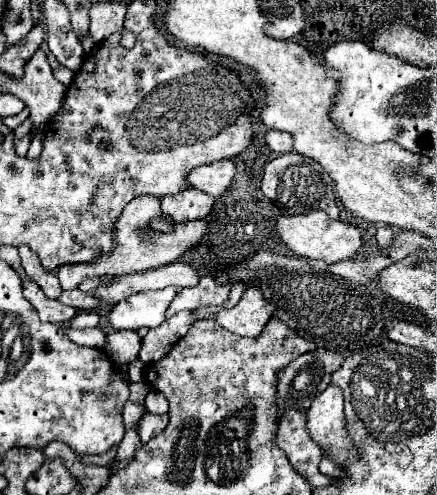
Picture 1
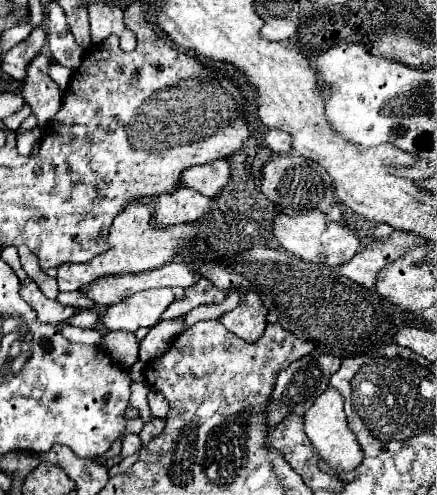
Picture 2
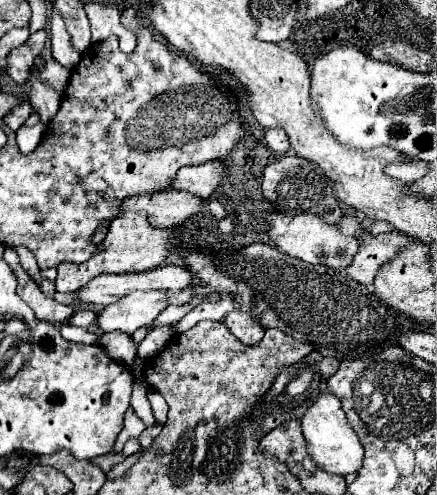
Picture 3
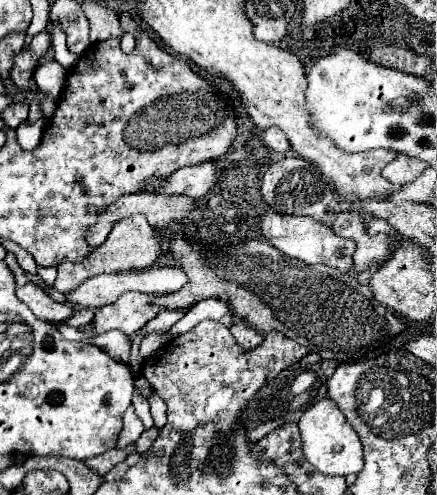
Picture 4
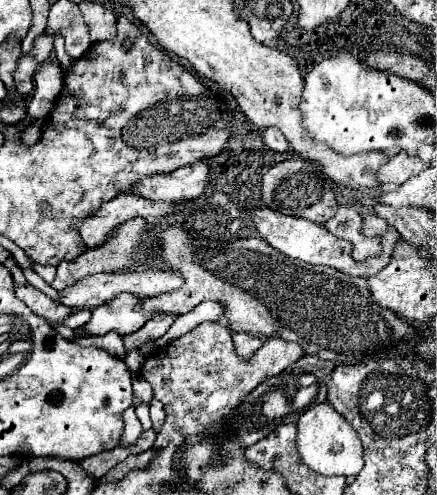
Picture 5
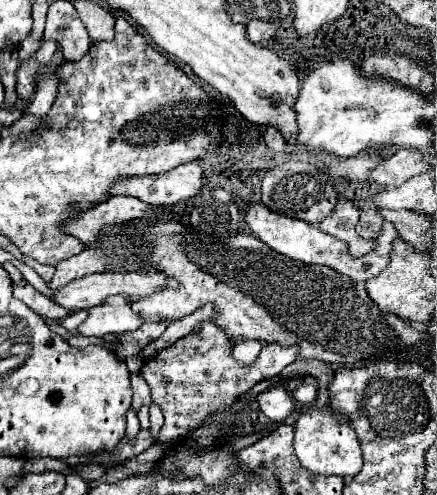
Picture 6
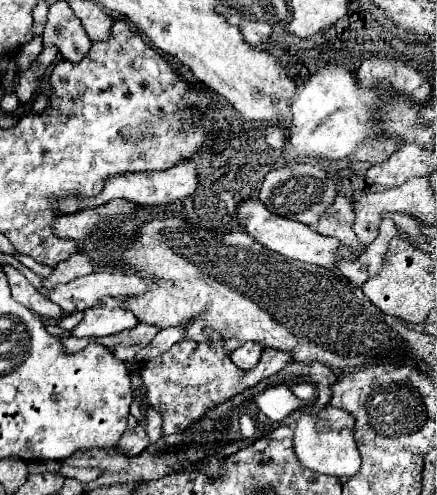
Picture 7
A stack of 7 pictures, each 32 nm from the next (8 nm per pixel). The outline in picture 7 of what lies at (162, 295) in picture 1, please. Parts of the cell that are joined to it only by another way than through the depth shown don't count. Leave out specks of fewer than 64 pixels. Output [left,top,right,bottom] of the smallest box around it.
[72,298,138,338]

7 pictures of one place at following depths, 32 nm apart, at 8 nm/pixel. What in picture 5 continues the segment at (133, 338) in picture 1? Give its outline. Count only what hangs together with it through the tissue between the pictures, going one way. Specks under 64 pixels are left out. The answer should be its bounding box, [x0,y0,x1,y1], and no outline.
[72,332,124,360]

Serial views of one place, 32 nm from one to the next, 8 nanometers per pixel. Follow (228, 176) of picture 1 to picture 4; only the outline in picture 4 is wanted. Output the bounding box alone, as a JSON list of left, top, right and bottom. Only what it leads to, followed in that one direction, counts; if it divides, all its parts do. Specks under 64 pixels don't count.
[142,162,216,198]

